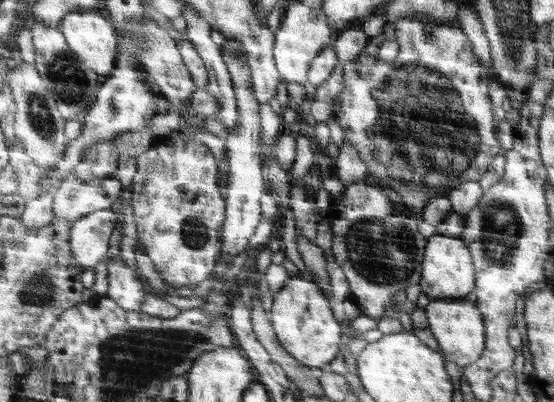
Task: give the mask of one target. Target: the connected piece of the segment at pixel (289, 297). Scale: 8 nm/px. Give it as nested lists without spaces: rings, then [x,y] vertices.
[[[301,276],[288,279],[284,287],[275,293],[268,319],[282,349],[308,367],[322,367],[340,351],[342,329],[332,315],[328,299],[322,295],[316,283],[310,283]]]

